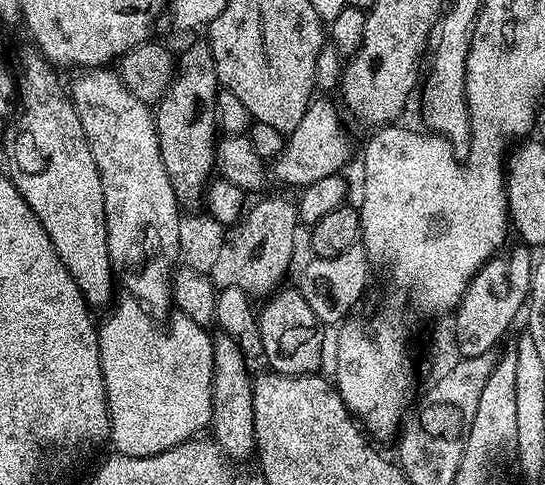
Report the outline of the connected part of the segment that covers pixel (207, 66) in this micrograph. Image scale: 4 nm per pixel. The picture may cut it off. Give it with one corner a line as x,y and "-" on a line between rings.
208,43
193,44
190,48
183,49
181,56
179,52
169,90
155,105
159,154
167,170
167,178
171,178
178,205
200,205
214,175
219,141
218,91
217,71

